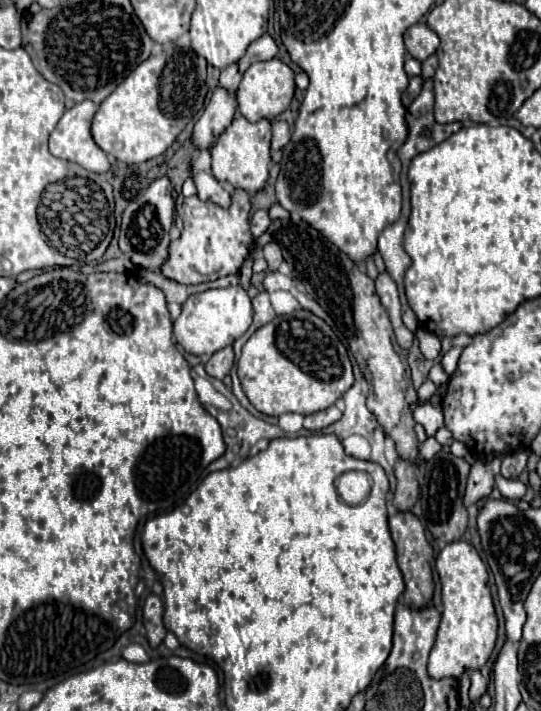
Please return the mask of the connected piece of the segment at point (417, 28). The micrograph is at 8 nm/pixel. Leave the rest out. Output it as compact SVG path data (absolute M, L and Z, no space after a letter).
M413 24L403 34L405 46L413 58L423 62L427 56L435 54L439 48L439 36L427 24Z

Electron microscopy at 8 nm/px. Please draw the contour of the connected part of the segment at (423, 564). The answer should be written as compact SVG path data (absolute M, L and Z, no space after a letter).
M397 512L397 514L389 516L389 530L391 530L393 542L395 542L395 550L397 550L397 564L399 564L399 570L403 572L403 580L405 580L403 598L411 608L423 608L431 602L431 596L433 596L433 578L431 578L433 548L427 542L425 530L413 512Z

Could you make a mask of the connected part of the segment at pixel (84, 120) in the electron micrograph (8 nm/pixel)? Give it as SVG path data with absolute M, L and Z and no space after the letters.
M79 102L65 110L59 124L49 136L49 150L53 156L77 162L89 172L103 174L109 170L107 154L95 144L91 136L91 120L97 112L95 102Z

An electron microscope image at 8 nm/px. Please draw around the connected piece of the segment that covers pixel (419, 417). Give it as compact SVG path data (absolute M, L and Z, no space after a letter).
M425 404L425 406L417 406L415 412L413 412L413 418L415 422L419 422L427 436L435 436L435 432L439 428L443 428L443 412L441 412L441 406L435 406L435 404Z

